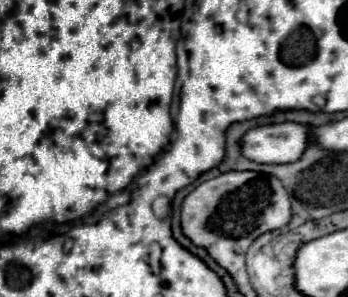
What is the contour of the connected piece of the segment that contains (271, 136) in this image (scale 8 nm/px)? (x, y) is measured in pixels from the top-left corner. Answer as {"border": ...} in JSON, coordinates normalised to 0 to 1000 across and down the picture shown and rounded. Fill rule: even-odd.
{"border":[[[776,418],[741,424],[701,451],[695,519],[747,552],[822,552],[868,525],[885,485],[885,424],[874,418]]]}

